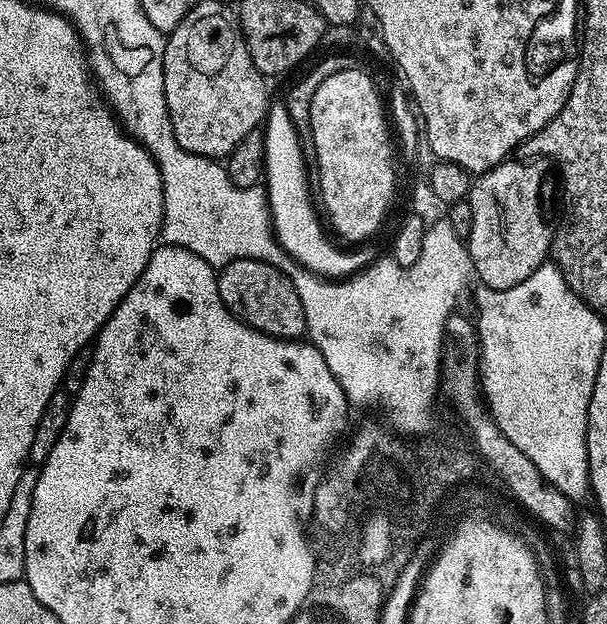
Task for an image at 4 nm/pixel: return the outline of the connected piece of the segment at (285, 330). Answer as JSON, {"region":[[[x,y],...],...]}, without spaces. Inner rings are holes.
{"region":[[[245,258],[229,262],[217,271],[220,300],[242,322],[273,338],[298,340],[306,334],[304,304],[296,296],[296,288],[280,268],[267,262]]]}

